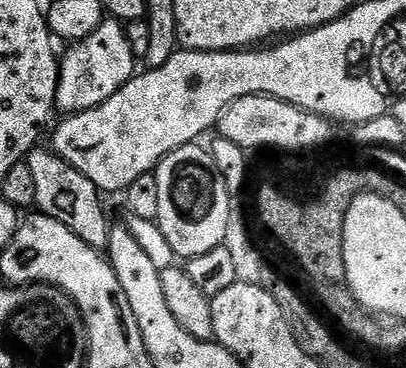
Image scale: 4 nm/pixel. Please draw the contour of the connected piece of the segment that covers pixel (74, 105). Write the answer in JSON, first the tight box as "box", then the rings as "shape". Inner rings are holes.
{"box":[56,17,139,116],"shape":[[[106,17],[99,28],[91,32],[91,36],[82,42],[72,43],[66,50],[69,51],[62,53],[59,58],[56,104],[56,109],[65,116],[81,114],[111,100],[119,88],[126,86],[135,77],[136,66],[139,66],[138,59],[131,52],[125,26],[116,18]]]}

